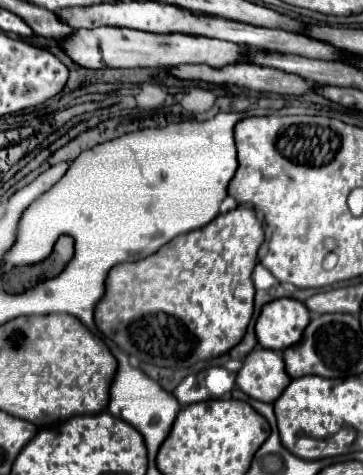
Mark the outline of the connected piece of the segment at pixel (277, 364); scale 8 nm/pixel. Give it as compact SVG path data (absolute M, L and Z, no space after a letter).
M256 346L244 360L242 370L236 376L238 388L254 400L276 402L284 388L292 382L286 374L280 352Z

